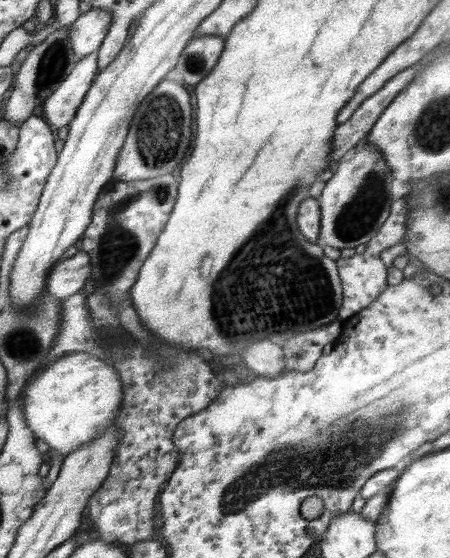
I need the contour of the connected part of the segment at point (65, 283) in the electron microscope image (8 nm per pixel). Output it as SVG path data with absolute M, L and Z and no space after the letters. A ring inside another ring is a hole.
M79 251L69 259L61 259L53 267L47 281L47 293L61 301L83 289L85 282L91 277L91 256Z

